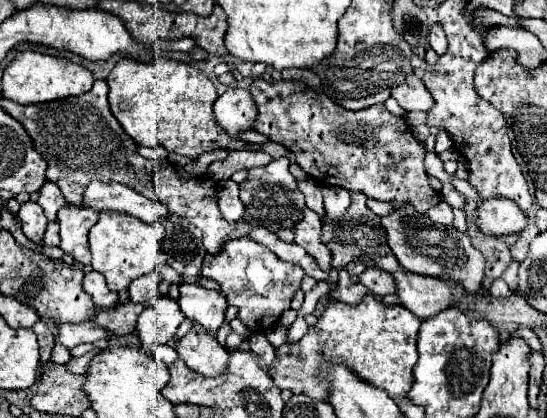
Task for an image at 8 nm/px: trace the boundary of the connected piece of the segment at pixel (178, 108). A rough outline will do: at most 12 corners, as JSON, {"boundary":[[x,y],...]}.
{"boundary":[[121,59],[109,105],[135,143],[291,153],[229,137],[215,85],[171,59]]}

